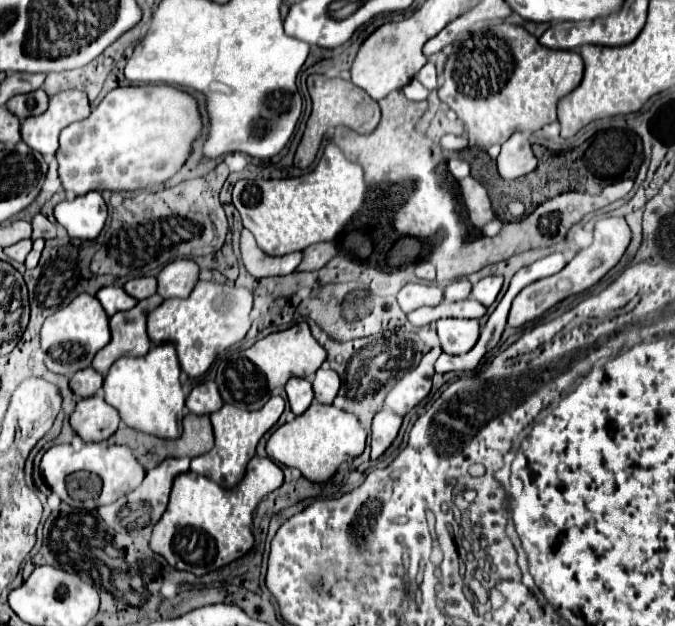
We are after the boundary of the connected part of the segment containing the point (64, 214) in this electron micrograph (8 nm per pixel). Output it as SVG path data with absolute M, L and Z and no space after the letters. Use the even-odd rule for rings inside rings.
M91 191L71 201L61 201L55 207L55 219L67 229L69 237L95 239L105 225L107 205L99 191Z

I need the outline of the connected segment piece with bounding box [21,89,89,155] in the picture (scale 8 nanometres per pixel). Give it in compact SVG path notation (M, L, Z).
M67 89L49 99L49 107L41 115L21 121L21 139L43 155L53 155L59 147L63 127L89 115L89 99L85 91Z

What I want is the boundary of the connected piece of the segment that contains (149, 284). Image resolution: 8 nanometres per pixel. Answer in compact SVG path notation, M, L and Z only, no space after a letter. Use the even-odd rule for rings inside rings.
M139 277L139 279L131 279L125 283L123 287L131 297L135 299L147 299L149 295L153 295L157 291L157 279L155 277Z

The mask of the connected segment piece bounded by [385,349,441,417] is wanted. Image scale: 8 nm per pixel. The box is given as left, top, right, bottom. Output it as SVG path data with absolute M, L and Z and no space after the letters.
M441 349L429 351L417 369L407 373L403 379L395 383L395 387L385 397L385 407L389 407L393 413L405 417L407 411L411 411L419 401L423 401L431 391L431 377L435 373L433 365L435 359L441 355Z

